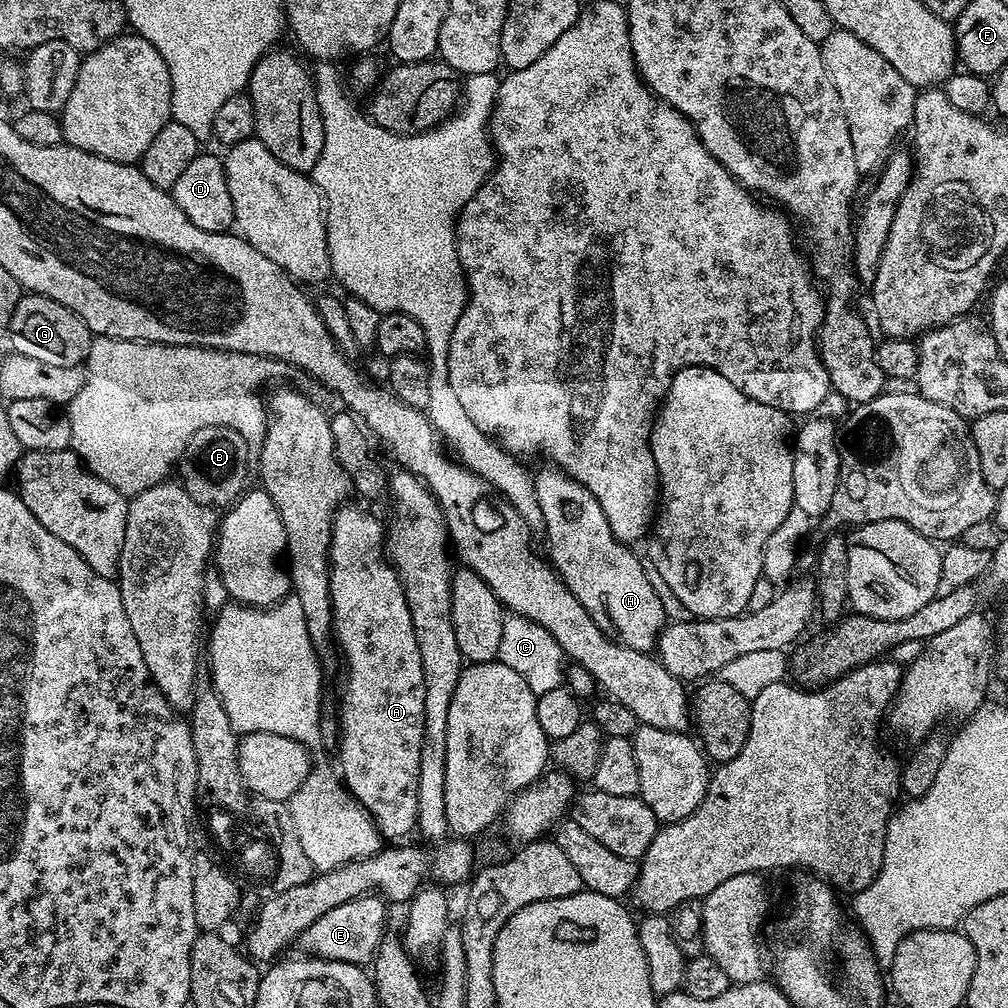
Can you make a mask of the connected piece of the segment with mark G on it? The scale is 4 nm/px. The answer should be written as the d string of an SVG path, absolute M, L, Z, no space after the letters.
M21 295L18 306L10 318L10 341L17 353L26 358L38 358L38 362L51 362L54 366L83 365L88 359L94 334L66 306L45 296Z

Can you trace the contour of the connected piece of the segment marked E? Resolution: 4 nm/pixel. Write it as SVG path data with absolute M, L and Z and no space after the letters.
M379 895L359 896L350 902L342 902L342 906L334 906L334 910L326 910L318 922L314 922L298 937L305 953L319 956L321 960L341 960L347 964L371 965L372 957L378 950L380 940L386 934L384 919L388 912L385 901Z

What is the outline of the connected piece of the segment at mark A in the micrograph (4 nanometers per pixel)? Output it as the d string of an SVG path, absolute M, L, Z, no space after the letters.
M352 502L345 503L332 519L328 566L332 630L348 667L338 715L338 768L343 783L371 816L381 837L388 842L400 842L407 837L404 835L408 831L416 828L418 818L418 770L420 748L424 745L424 671L410 606L406 606L406 594L386 555L385 525L381 521L379 524L370 513L355 508Z

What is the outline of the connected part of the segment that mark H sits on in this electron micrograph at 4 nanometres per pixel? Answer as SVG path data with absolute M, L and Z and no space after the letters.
M544 466L540 473L535 473L534 481L537 494L538 504L542 508L542 518L545 519L545 532L543 539L548 540L547 559L553 568L556 569L556 575L564 581L565 586L574 594L574 598L578 598L578 602L582 602L582 606L586 606L586 614L590 614L590 618L594 618L594 622L598 626L598 630L602 630L602 634L615 637L619 643L625 644L630 650L638 650L639 652L651 653L657 647L660 634L666 627L666 617L662 602L658 602L658 594L654 594L654 586L650 586L650 581L646 578L646 573L642 570L642 562L637 553L632 553L627 543L620 540L614 534L614 530L610 530L610 522L606 522L606 514L602 514L602 506L598 506L598 502L594 498L594 494L590 494L590 490L586 490L578 482L574 482L564 472L555 466Z

